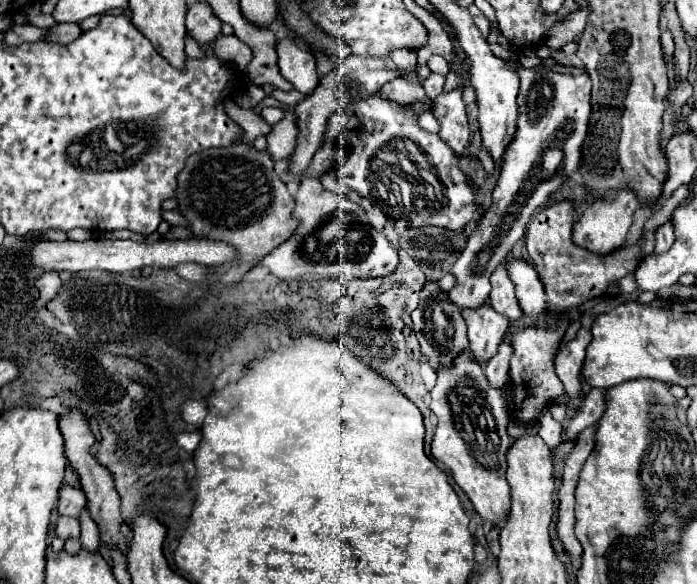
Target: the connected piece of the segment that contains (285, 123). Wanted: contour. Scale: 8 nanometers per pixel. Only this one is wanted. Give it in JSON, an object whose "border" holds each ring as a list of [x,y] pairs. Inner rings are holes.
{"border":[[[285,112],[283,120],[273,124],[271,134],[267,136],[267,152],[271,160],[283,160],[287,158],[293,148],[295,148],[295,138],[297,138],[297,126],[295,126],[295,116],[293,112]]]}

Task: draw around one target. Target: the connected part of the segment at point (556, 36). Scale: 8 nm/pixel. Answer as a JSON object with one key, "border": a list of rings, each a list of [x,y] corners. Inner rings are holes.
{"border":[[[589,6],[583,8],[583,10],[579,10],[579,12],[575,12],[571,16],[571,20],[567,20],[565,24],[555,24],[555,28],[545,38],[545,44],[549,48],[553,48],[553,50],[559,50],[565,44],[573,42],[581,34],[581,30],[585,30],[587,18],[589,18]]]}

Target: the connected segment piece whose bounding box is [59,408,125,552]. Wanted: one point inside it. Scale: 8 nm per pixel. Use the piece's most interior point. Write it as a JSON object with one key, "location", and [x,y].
{"location":[96,481]}

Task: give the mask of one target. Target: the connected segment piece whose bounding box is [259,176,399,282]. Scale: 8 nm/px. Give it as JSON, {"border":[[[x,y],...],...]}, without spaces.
{"border":[[[303,176],[295,202],[297,206],[293,210],[293,216],[301,220],[301,226],[285,244],[277,246],[277,250],[269,252],[259,262],[259,266],[267,266],[269,272],[279,280],[297,280],[297,282],[313,282],[325,278],[367,280],[387,276],[395,272],[395,268],[399,266],[399,256],[391,242],[373,228],[367,228],[367,224],[361,226],[359,218],[365,216],[363,210],[351,210],[361,206],[347,200],[345,196],[325,192],[321,188],[319,178]]]}

